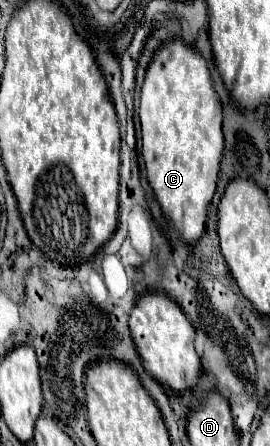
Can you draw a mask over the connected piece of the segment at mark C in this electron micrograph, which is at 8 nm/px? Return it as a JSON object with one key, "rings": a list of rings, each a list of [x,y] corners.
{"rings":[[[167,40],[153,56],[151,64],[147,66],[145,82],[141,86],[141,106],[139,106],[139,120],[141,120],[141,136],[143,136],[143,160],[147,170],[147,180],[163,208],[163,212],[171,218],[175,230],[193,244],[205,230],[207,206],[217,188],[217,174],[219,174],[219,158],[223,152],[223,106],[215,92],[209,64],[201,56],[201,52],[179,40]]]}

